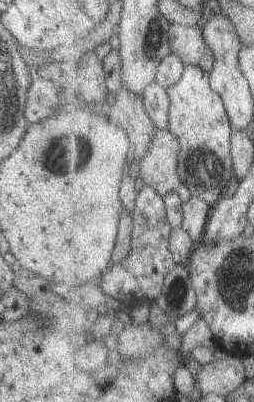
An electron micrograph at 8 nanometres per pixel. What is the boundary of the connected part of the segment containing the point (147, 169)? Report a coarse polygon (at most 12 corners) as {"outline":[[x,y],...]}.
{"outline":[[160,129],[141,164],[145,185],[163,196],[186,184],[182,140]]}

